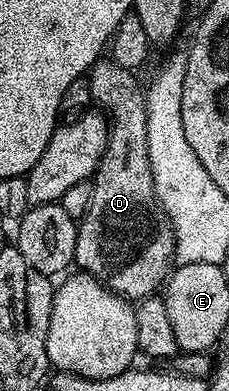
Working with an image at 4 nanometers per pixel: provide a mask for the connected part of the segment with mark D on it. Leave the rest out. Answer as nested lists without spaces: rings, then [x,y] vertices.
[[[109,57],[98,59],[88,72],[91,100],[108,116],[110,136],[106,151],[94,170],[92,182],[94,196],[88,205],[88,213],[78,223],[76,253],[74,263],[85,274],[99,279],[105,287],[122,296],[123,299],[137,301],[153,295],[165,284],[172,271],[174,235],[170,222],[162,214],[157,199],[154,198],[152,165],[148,161],[148,125],[146,124],[146,96],[143,84],[138,84],[139,76],[125,71],[120,64]]]

